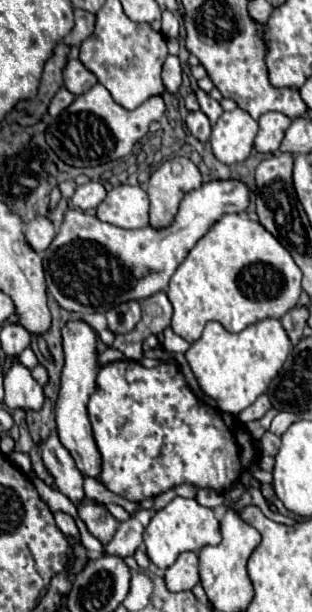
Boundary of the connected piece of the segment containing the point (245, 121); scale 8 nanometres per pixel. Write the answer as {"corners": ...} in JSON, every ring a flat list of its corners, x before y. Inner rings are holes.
{"corners":[[241,108,223,112,211,134,211,148,215,158,223,164,245,162,251,154,257,128,257,122]]}

